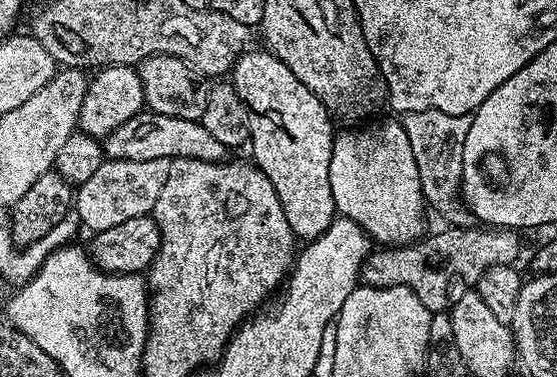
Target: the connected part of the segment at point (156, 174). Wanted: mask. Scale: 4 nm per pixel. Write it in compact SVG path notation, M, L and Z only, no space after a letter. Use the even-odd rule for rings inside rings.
M171 160L140 161L139 163L123 163L121 161L103 161L100 169L96 169L93 182L85 188L86 203L76 208L81 226L97 233L120 225L129 219L141 215L149 215L156 205L156 197L160 197L160 189L164 189L164 181L168 181L168 169Z

